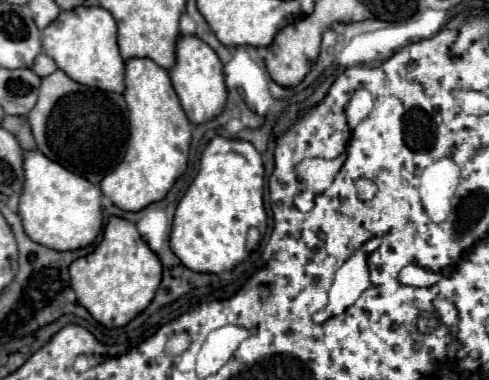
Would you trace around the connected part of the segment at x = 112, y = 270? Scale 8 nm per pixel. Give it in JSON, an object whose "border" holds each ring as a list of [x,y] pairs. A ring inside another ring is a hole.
{"border":[[[111,217],[97,249],[87,257],[73,261],[69,271],[77,303],[83,305],[97,323],[107,329],[115,329],[127,325],[149,307],[161,283],[163,267],[133,223]]]}

